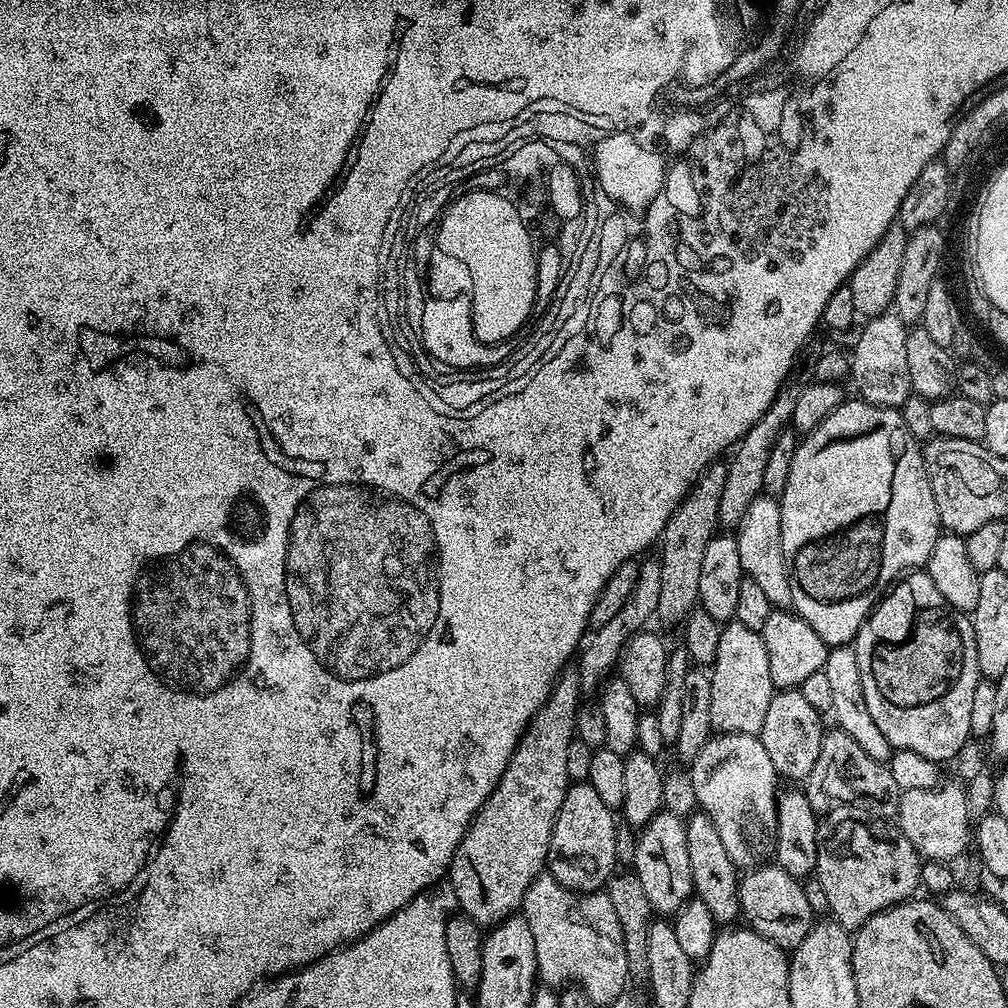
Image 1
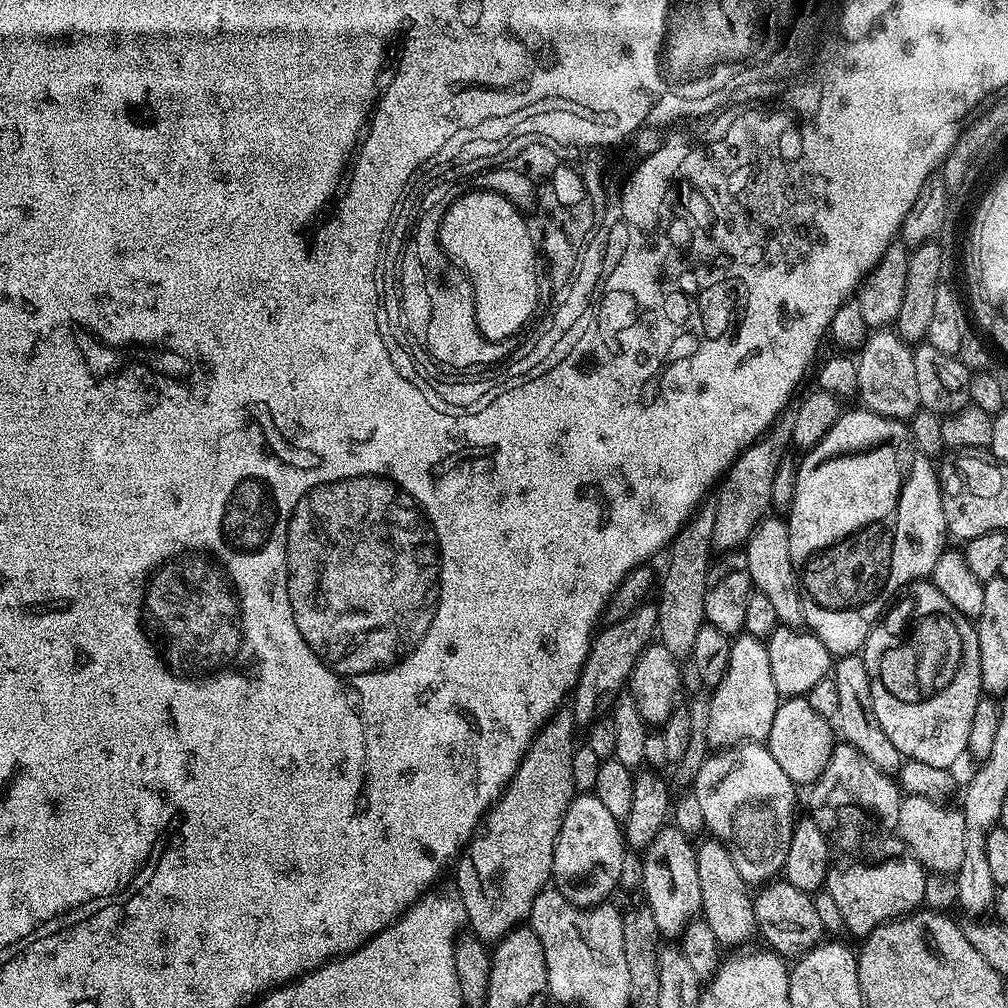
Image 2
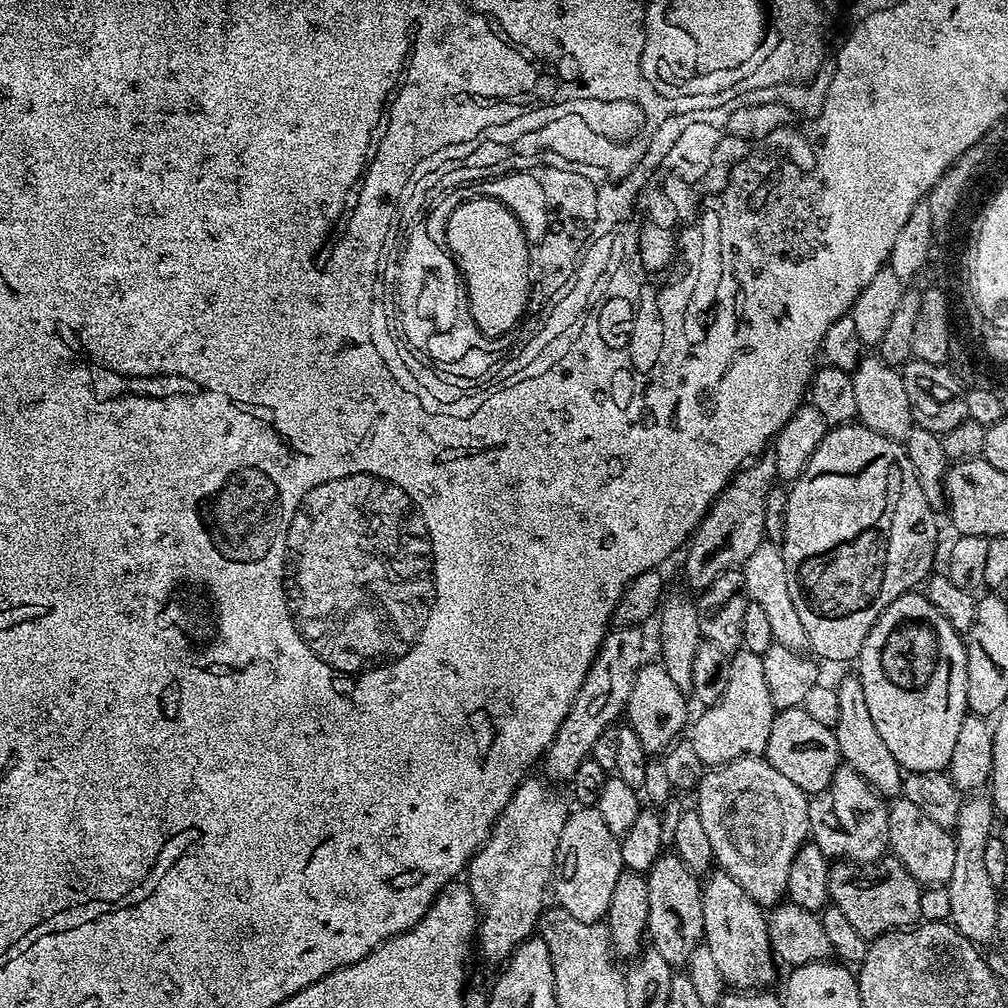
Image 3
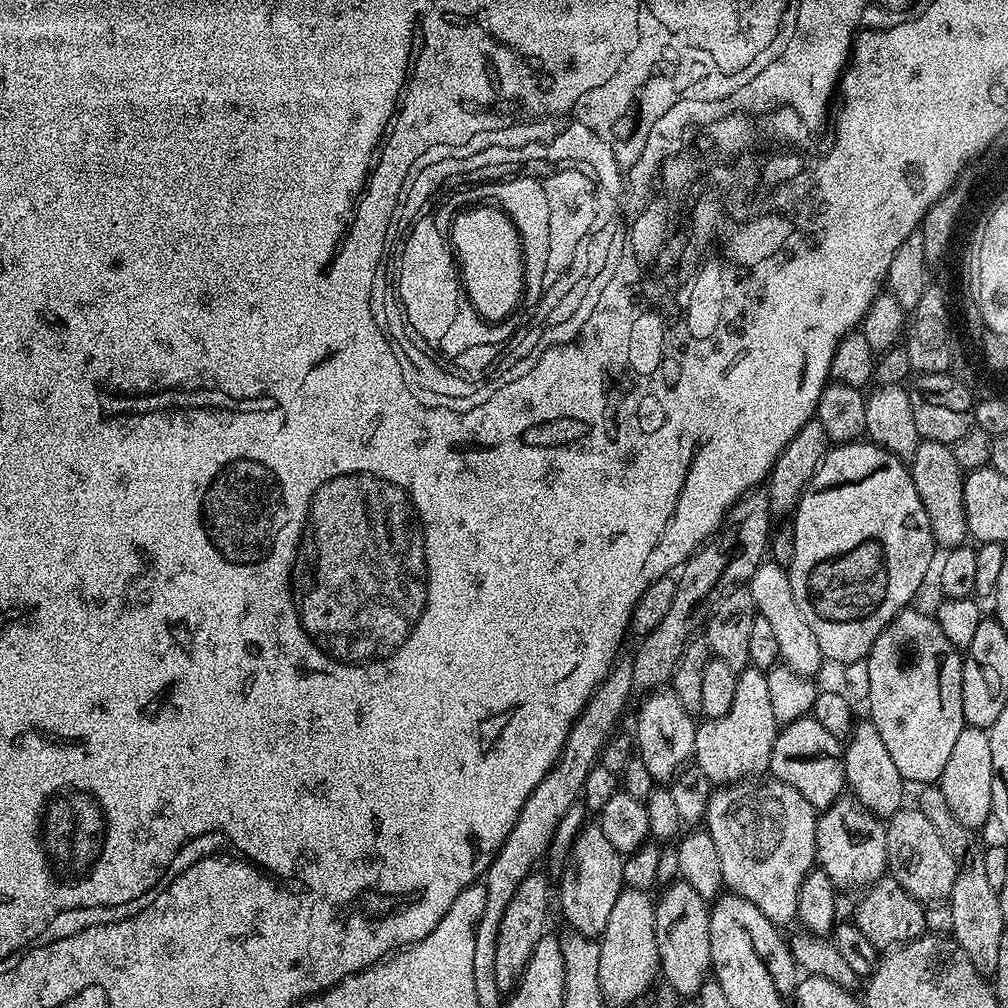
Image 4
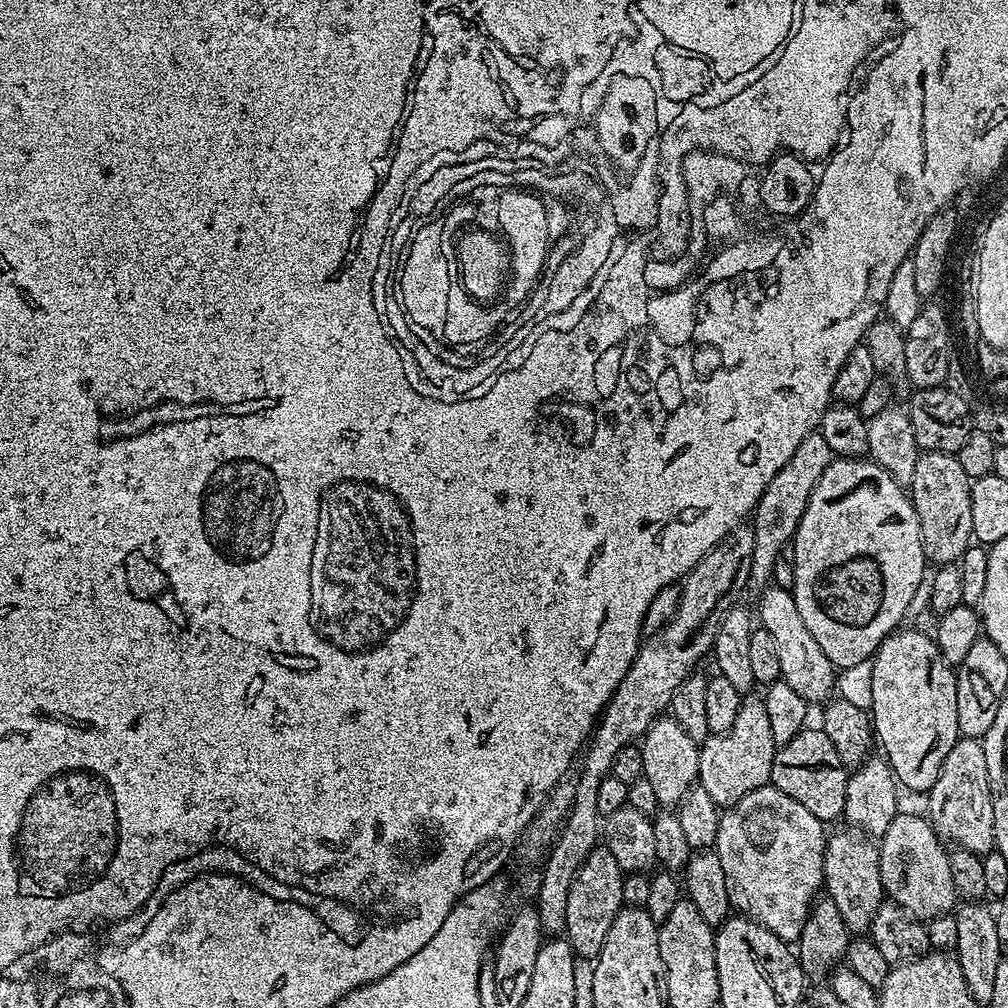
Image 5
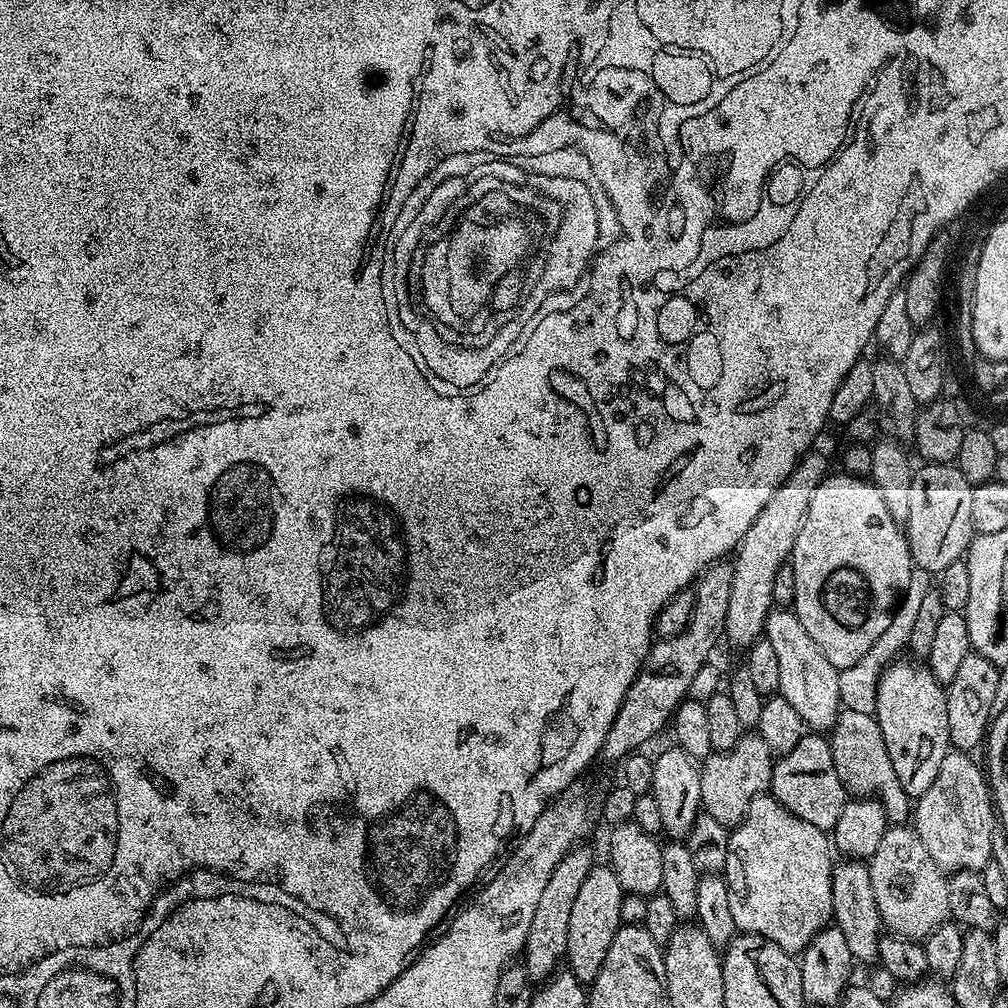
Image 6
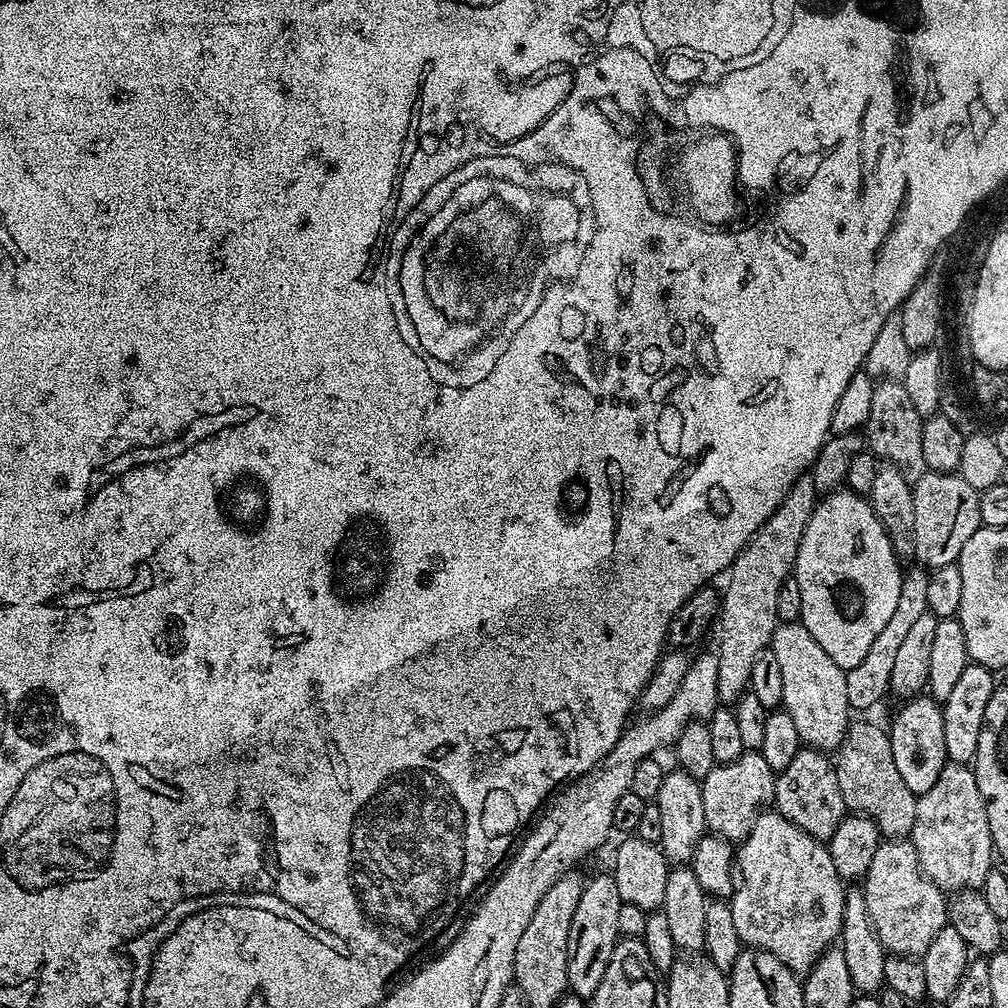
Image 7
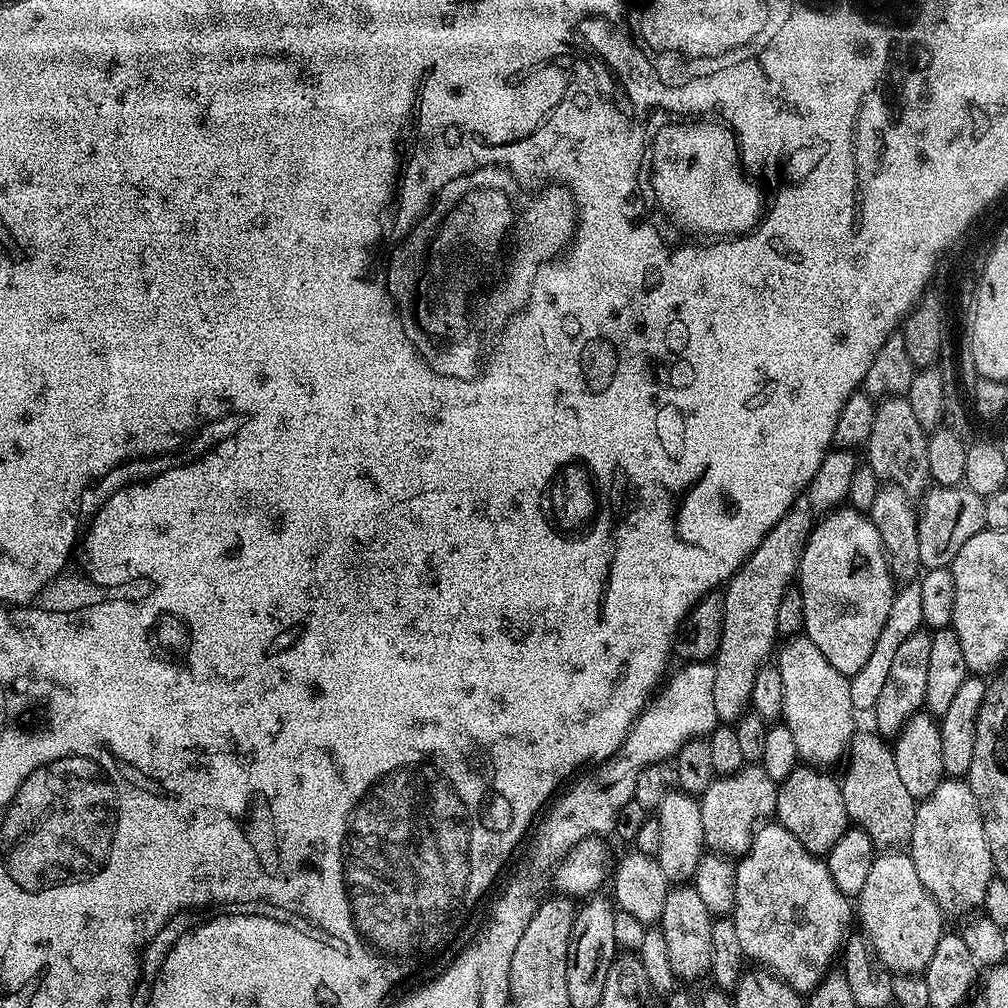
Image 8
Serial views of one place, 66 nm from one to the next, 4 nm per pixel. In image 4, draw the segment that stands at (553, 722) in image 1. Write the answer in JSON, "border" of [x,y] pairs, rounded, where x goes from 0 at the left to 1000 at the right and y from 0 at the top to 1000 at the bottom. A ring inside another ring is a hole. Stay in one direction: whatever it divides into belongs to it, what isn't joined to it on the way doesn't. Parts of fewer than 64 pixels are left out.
{"border":[[[532,863],[514,879],[510,891],[506,891],[506,897],[502,899],[502,905],[498,907],[490,942],[490,970],[497,985],[507,985],[516,975],[530,946],[530,938],[534,938],[534,935],[544,924],[544,873],[536,863]]]}

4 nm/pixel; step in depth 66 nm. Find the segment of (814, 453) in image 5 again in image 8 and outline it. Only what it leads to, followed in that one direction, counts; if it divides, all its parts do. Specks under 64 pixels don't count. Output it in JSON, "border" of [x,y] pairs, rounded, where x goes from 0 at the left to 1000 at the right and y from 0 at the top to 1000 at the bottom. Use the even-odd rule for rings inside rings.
{"border":[[[795,494],[786,501],[784,507],[776,510],[776,514],[759,530],[754,541],[748,546],[748,550],[744,550],[744,554],[737,560],[730,568],[726,570],[726,574],[722,576],[720,582],[717,584],[718,588],[718,616],[716,617],[716,633],[714,640],[708,652],[710,664],[708,665],[708,708],[711,715],[714,716],[730,716],[743,705],[746,689],[748,688],[748,673],[752,669],[752,665],[757,659],[763,658],[766,647],[766,638],[772,635],[772,628],[770,622],[772,621],[772,597],[776,597],[776,589],[783,581],[791,574],[792,564],[794,562],[794,555],[798,549],[798,539],[802,537],[802,532],[806,529],[808,523],[808,509],[802,502],[801,495]]]}

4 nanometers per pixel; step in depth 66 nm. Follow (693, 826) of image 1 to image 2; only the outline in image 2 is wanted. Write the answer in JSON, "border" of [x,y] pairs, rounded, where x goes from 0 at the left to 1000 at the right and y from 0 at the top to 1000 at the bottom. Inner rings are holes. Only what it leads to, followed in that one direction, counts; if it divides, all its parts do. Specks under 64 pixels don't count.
{"border":[[[702,831],[698,838],[690,841],[692,859],[692,879],[696,883],[696,912],[708,925],[708,931],[719,941],[730,940],[738,937],[747,928],[751,928],[750,908],[748,907],[748,889],[743,878],[738,876],[728,851],[718,837],[709,831]]]}

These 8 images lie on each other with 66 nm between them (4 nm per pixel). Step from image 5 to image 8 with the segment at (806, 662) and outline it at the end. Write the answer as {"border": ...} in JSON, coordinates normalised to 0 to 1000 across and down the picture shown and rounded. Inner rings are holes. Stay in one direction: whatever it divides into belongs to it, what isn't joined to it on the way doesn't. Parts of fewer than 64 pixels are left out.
{"border":[[[787,631],[779,639],[782,640],[775,645],[772,654],[776,678],[780,680],[776,717],[788,730],[794,754],[802,760],[821,760],[817,758],[836,755],[841,739],[851,725],[851,706],[844,698],[842,672],[827,665],[827,661],[819,657],[815,645],[812,645],[801,631]]]}

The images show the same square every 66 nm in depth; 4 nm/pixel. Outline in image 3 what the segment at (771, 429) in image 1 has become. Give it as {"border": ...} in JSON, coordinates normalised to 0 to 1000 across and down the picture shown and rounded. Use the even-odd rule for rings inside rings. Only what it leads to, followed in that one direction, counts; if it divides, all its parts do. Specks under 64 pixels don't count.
{"border":[[[758,450],[754,453],[751,453],[750,456],[745,457],[742,461],[739,461],[726,473],[726,477],[720,481],[714,488],[714,493],[707,498],[706,503],[702,505],[702,509],[698,511],[697,516],[694,517],[693,524],[687,529],[685,535],[681,540],[681,549],[683,548],[683,553],[679,556],[679,571],[688,579],[688,582],[692,583],[691,585],[699,585],[705,582],[707,577],[716,570],[723,562],[736,562],[743,556],[743,554],[748,550],[748,546],[752,546],[752,542],[756,539],[759,539],[760,533],[758,531],[758,523],[760,522],[760,494],[764,494],[764,486],[768,483],[771,483],[772,473],[771,473],[771,460],[769,451]]]}

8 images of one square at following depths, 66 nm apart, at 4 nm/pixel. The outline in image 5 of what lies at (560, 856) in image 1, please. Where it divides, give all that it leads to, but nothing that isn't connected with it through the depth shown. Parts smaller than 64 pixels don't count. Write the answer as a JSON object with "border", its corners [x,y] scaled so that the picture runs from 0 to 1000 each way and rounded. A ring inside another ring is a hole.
{"border":[[[593,839],[577,855],[569,875],[565,879],[565,892],[562,895],[562,915],[560,925],[563,937],[572,949],[590,950],[597,942],[601,927],[609,916],[609,911],[620,900],[617,879],[621,866],[609,855],[609,847],[598,839]]]}

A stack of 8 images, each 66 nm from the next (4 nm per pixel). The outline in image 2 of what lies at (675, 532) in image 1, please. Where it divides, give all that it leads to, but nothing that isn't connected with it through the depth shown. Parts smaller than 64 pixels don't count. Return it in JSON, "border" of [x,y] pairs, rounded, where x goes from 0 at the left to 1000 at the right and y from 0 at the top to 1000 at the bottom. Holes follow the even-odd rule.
{"border":[[[695,503],[688,511],[687,515],[679,521],[679,525],[672,530],[670,536],[665,541],[663,552],[663,564],[653,579],[653,591],[655,595],[651,599],[653,605],[654,638],[665,645],[665,649],[672,653],[683,653],[687,650],[688,633],[692,630],[692,625],[699,619],[697,597],[701,587],[704,557],[702,558],[702,548],[706,543],[706,530],[708,528],[709,503]]]}

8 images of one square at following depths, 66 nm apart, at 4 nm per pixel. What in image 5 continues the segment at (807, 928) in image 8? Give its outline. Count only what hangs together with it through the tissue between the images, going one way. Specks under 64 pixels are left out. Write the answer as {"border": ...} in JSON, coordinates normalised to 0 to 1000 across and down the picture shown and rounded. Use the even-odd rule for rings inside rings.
{"border":[[[757,778],[714,808],[708,843],[720,863],[727,902],[760,919],[772,931],[793,934],[802,905],[817,880],[818,814],[808,812],[784,788]]]}

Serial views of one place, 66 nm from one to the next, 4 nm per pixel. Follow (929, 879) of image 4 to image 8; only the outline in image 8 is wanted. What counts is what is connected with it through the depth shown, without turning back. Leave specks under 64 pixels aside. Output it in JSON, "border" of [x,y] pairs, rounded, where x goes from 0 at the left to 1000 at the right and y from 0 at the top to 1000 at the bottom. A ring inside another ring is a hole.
{"border":[[[881,843],[876,847],[870,848],[867,859],[863,859],[863,867],[859,871],[859,876],[856,877],[853,888],[847,897],[847,905],[851,910],[851,917],[853,913],[852,924],[855,926],[858,933],[861,935],[862,940],[865,942],[866,948],[876,959],[880,960],[882,965],[885,966],[913,966],[917,961],[921,959],[923,950],[927,950],[927,942],[931,938],[933,930],[938,928],[938,921],[937,921],[937,915],[938,915],[938,909],[933,904],[932,899],[929,897],[927,890],[921,885],[919,879],[915,877],[913,871],[911,871],[911,864],[908,863],[907,855],[905,854],[902,846],[897,843]]]}

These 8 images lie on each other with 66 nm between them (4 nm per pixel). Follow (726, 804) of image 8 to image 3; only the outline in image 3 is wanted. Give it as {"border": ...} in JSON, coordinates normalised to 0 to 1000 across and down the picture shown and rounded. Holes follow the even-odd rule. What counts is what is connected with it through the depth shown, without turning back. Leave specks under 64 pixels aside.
{"border":[[[741,645],[731,646],[726,651],[720,688],[716,688],[710,698],[701,699],[695,705],[698,707],[686,715],[685,733],[688,748],[692,748],[699,760],[709,760],[723,758],[734,750],[757,747],[771,705],[764,692],[764,681],[760,681],[758,652]]]}

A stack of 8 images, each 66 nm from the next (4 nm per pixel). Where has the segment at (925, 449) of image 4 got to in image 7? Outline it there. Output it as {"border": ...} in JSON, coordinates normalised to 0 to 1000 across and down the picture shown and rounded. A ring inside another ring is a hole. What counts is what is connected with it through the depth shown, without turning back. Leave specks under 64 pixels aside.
{"border":[[[918,467],[905,485],[907,494],[908,555],[924,565],[951,557],[954,542],[971,526],[972,489],[950,470]]]}

